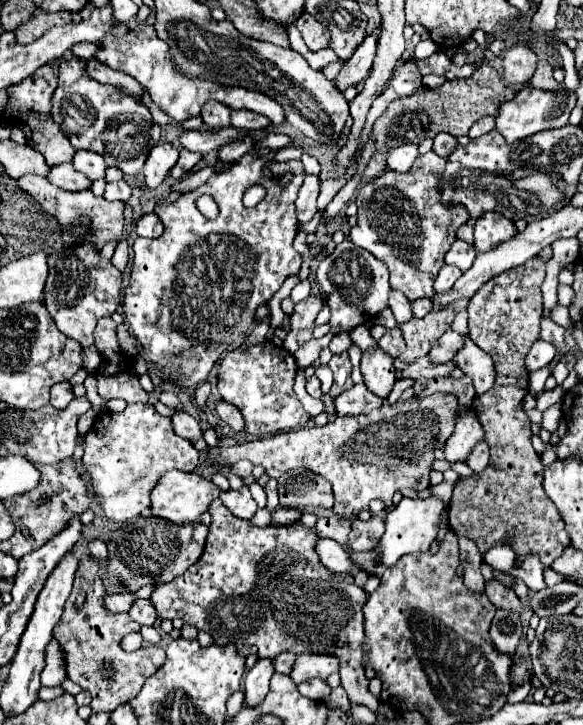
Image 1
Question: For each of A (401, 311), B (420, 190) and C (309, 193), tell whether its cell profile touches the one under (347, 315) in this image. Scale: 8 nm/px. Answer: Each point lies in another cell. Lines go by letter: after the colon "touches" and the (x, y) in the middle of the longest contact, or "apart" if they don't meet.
A: touches (387, 297)
B: touches (374, 256)
C: apart

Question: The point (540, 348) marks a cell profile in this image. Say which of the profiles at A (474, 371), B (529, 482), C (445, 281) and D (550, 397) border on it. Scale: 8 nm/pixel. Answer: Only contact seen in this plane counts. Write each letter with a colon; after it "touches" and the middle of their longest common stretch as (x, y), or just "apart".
A: apart
B: touches (527, 353)
C: apart
D: apart

